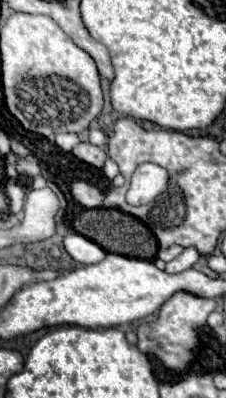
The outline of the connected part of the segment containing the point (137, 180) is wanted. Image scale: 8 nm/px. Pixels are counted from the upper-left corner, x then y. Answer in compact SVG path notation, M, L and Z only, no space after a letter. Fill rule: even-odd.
M142 163L132 175L126 199L130 205L146 205L154 201L162 191L166 191L168 175L166 169L154 163Z

